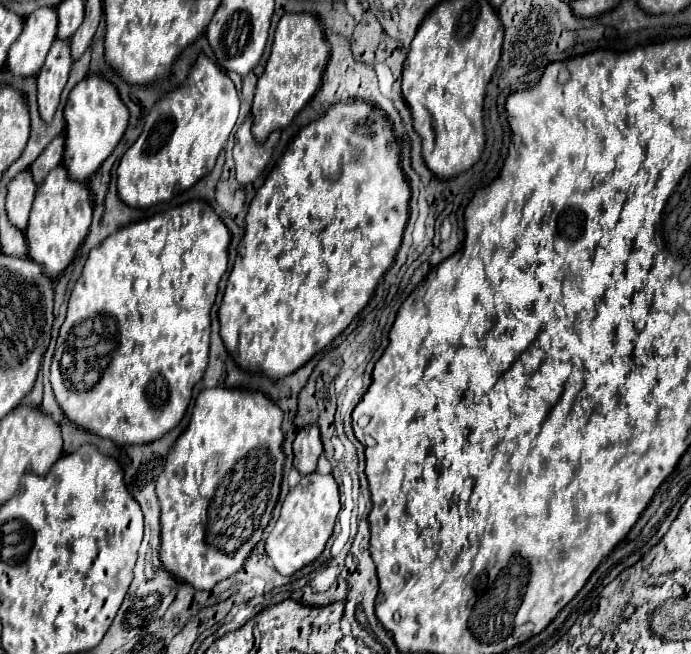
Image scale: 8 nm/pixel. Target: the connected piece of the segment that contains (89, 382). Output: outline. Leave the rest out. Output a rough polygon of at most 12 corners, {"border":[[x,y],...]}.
{"border":[[204,200],[90,250],[52,358],[74,426],[182,420],[230,232]]}

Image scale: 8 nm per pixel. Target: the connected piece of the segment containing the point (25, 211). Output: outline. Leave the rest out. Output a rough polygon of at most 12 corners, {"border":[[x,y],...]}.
{"border":[[28,170],[8,184],[6,214],[20,230],[28,226],[36,184]]}

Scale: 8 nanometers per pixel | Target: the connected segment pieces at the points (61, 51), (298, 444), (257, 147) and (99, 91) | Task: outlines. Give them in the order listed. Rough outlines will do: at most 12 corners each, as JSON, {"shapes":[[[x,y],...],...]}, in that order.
{"shapes":[[[56,40],[36,76],[38,108],[52,120],[72,68],[68,40]],[[306,426],[294,440],[294,466],[306,476],[322,454],[318,426]],[[252,118],[238,128],[234,142],[236,178],[248,184],[262,174],[280,132],[256,144]],[[90,74],[64,108],[62,166],[86,182],[120,142],[128,108]]]}

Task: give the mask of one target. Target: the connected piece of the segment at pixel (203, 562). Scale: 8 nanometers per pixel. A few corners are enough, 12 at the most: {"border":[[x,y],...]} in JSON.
{"border":[[198,394],[156,486],[160,568],[238,572],[278,500],[282,410]]}

